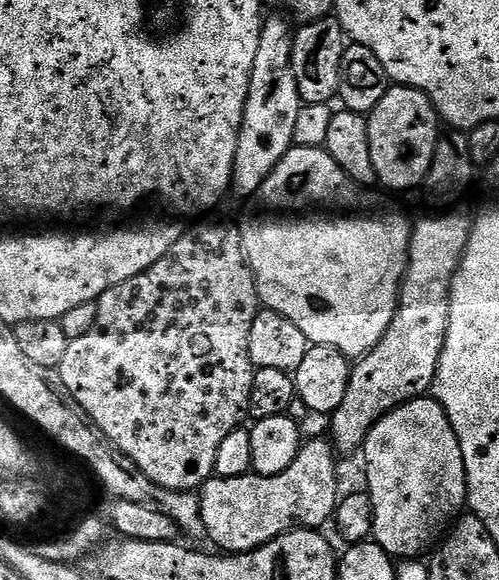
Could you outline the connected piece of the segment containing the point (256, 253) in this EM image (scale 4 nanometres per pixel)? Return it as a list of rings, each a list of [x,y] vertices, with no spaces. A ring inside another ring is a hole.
[[[298,145],[291,147],[268,175],[262,185],[260,198],[266,210],[262,214],[250,213],[240,222],[242,245],[246,248],[246,259],[254,272],[254,282],[258,288],[258,300],[267,309],[274,309],[280,315],[292,319],[300,331],[304,331],[306,340],[316,345],[327,345],[339,349],[347,359],[361,359],[368,356],[384,339],[388,327],[398,313],[398,299],[402,296],[402,282],[406,280],[406,268],[410,265],[410,234],[412,232],[411,218],[406,218],[390,201],[381,201],[370,193],[361,193],[354,185],[349,173],[339,165],[338,160],[325,148],[317,145]]]

